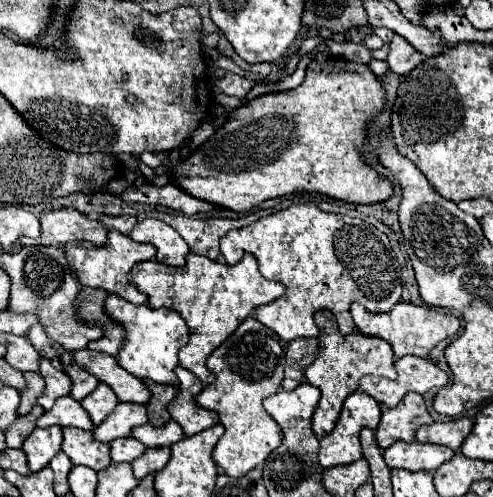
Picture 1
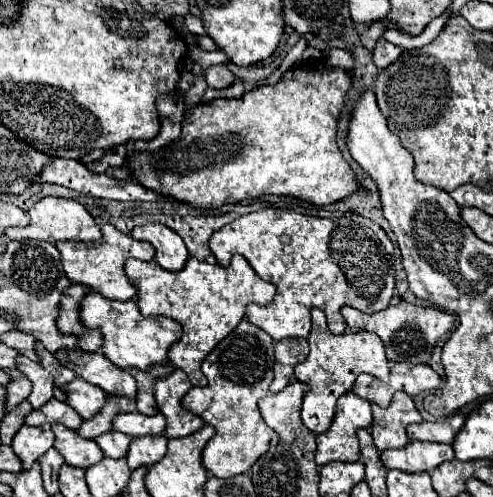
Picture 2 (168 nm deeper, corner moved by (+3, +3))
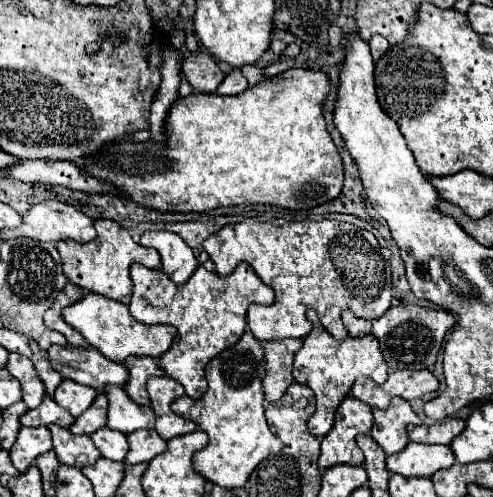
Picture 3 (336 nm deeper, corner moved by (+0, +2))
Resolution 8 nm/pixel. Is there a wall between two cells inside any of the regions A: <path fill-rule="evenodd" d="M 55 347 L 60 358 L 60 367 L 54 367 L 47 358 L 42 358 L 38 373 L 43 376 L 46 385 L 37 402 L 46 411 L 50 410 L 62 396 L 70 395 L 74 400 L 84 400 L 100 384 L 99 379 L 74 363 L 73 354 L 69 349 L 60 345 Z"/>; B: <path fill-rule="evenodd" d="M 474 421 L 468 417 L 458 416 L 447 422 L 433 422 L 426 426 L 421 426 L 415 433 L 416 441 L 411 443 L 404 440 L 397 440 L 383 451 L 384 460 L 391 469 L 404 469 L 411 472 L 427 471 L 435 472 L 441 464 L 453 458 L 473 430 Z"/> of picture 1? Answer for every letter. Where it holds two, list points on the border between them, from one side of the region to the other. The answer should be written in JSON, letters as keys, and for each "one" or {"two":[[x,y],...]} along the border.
{"A":{"two":[[60,366],[72,382],[70,394]]},"B":{"two":[[416,441],[444,445],[455,451]]}}

